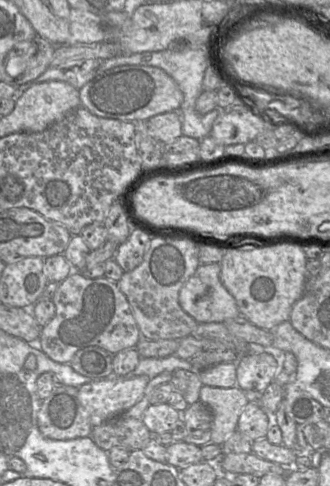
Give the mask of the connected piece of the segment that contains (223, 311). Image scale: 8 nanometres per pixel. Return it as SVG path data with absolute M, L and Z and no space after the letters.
M219 263L200 264L179 292L179 305L198 323L216 322L240 315L234 297L220 280Z

